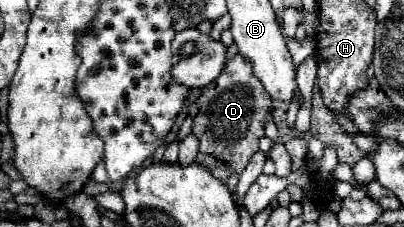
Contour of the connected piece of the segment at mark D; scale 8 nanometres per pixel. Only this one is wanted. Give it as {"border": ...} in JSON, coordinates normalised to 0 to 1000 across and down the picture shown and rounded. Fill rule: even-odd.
{"border":[[[599,242],[574,251],[559,278],[559,322],[495,401],[500,410],[485,436],[490,507],[475,542],[475,586],[495,621],[495,674],[554,709],[579,762],[599,762],[624,683],[644,665],[639,630],[653,604],[653,551],[678,489],[668,419],[624,322],[624,278]]]}

